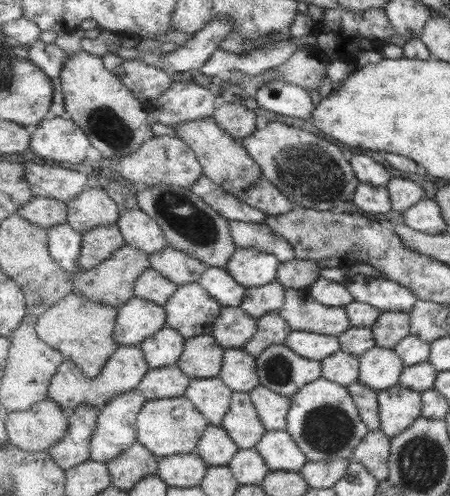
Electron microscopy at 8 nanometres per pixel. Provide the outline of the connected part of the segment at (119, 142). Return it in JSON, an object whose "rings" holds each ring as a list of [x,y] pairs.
{"rings":[[[82,49],[69,56],[61,78],[66,103],[63,117],[80,122],[91,143],[103,157],[120,158],[138,152],[144,142],[155,137],[151,127],[153,119],[150,116],[150,109],[144,106],[120,78],[108,71],[102,55]]]}

